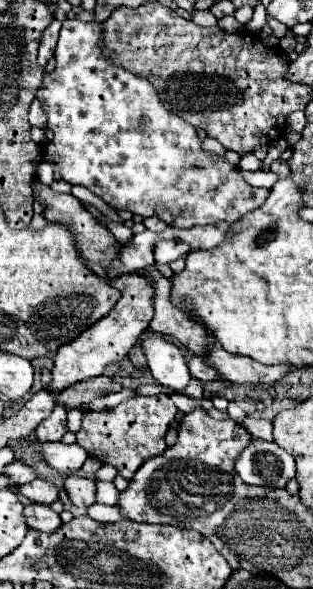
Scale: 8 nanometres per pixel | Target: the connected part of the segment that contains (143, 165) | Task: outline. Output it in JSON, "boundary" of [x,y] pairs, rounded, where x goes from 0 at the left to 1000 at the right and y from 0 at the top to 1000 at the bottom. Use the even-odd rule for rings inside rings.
{"boundary":[[[211,32],[198,39],[192,66],[185,66],[185,76],[179,76],[179,87],[173,87],[179,117],[166,124],[141,124],[134,148],[115,158],[115,165],[128,168],[128,175],[141,175],[141,188],[147,188],[147,202],[153,202],[147,216],[173,226],[173,233],[141,250],[141,273],[173,277],[192,287],[192,297],[198,297],[204,307],[217,307],[230,314],[268,314],[268,317],[281,317],[294,328],[307,328],[319,338],[332,338],[351,351],[390,351],[390,355],[409,355],[428,365],[454,365],[454,368],[492,368],[498,365],[518,375],[530,375],[543,385],[569,385],[569,389],[601,389],[601,385],[620,385],[620,382],[671,382],[671,379],[696,379],[696,375],[748,379],[748,375],[773,372],[786,362],[799,362],[818,351],[831,351],[850,341],[850,334],[856,334],[863,324],[856,321],[799,317],[792,311],[780,311],[767,304],[767,294],[754,290],[760,284],[748,284],[728,273],[703,270],[703,263],[658,260],[639,250],[645,239],[626,233],[626,219],[607,209],[588,209],[588,202],[569,202],[562,195],[550,195],[543,188],[530,188],[524,178],[511,175],[511,168],[498,165],[492,148],[460,131],[441,131],[441,127],[428,127],[415,121],[396,121],[396,117],[358,110],[332,97],[319,59],[326,59],[319,39],[268,39],[268,36],[243,36],[243,32],[230,32],[230,36]]]}

